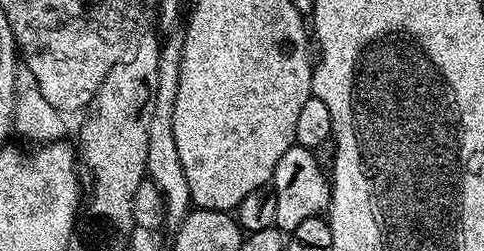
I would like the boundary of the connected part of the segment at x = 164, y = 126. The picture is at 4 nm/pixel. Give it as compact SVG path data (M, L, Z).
M178 35L161 44L158 59L158 84L154 101L154 112L150 117L149 138L147 140L147 180L157 185L164 196L167 224L175 227L188 216L193 208L190 183L186 183L186 171L182 171L177 144L174 143L174 99L178 95L181 77L183 38Z

